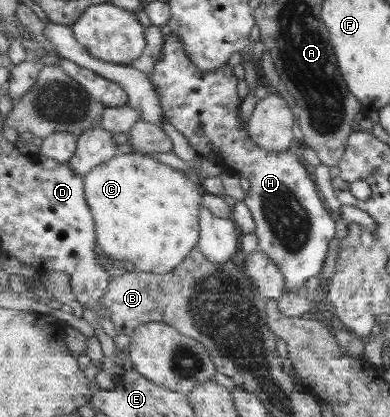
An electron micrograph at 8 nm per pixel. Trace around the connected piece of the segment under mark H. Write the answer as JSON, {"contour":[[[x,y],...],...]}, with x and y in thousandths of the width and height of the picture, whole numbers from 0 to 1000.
{"contour":[[[436,77],[418,86],[418,113],[405,141],[387,144],[395,168],[382,189],[395,204],[400,223],[413,237],[423,276],[438,300],[462,319],[510,374],[546,386],[554,396],[597,412],[613,427],[638,434],[641,453],[626,475],[628,492],[644,501],[659,535],[654,561],[664,568],[664,595],[718,643],[731,667],[731,688],[738,703],[767,703],[782,681],[828,647],[841,616],[846,578],[862,568],[864,530],[854,511],[836,501],[810,434],[795,429],[779,386],[756,372],[749,355],[728,365],[697,365],[674,357],[646,333],[636,317],[636,295],[621,278],[621,233],[610,223],[610,185],[590,156],[574,156],[556,170],[515,170],[479,129],[479,108],[456,84]]]}

